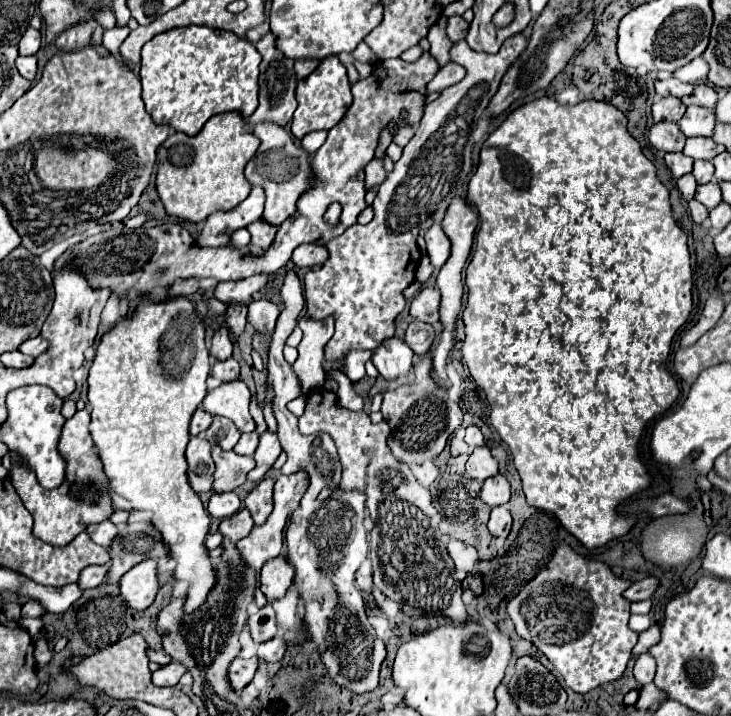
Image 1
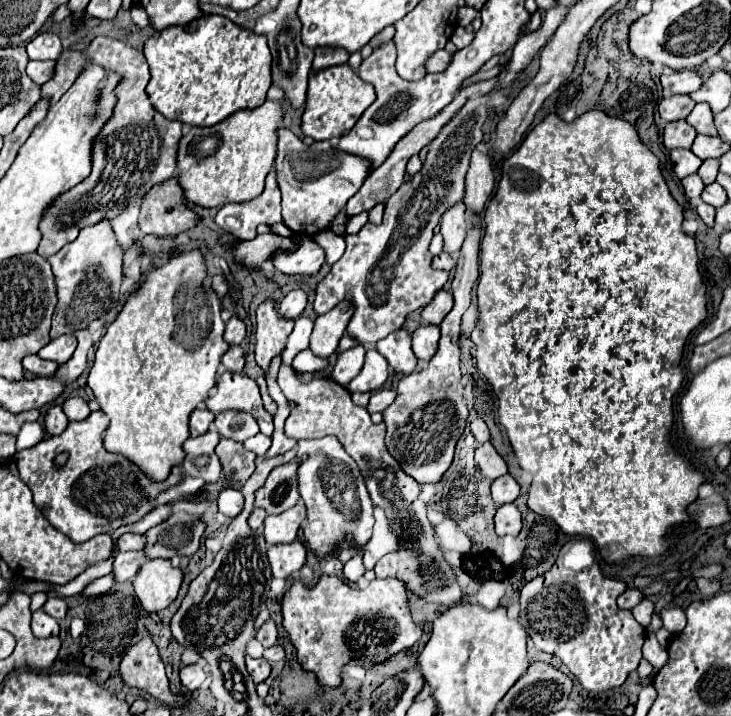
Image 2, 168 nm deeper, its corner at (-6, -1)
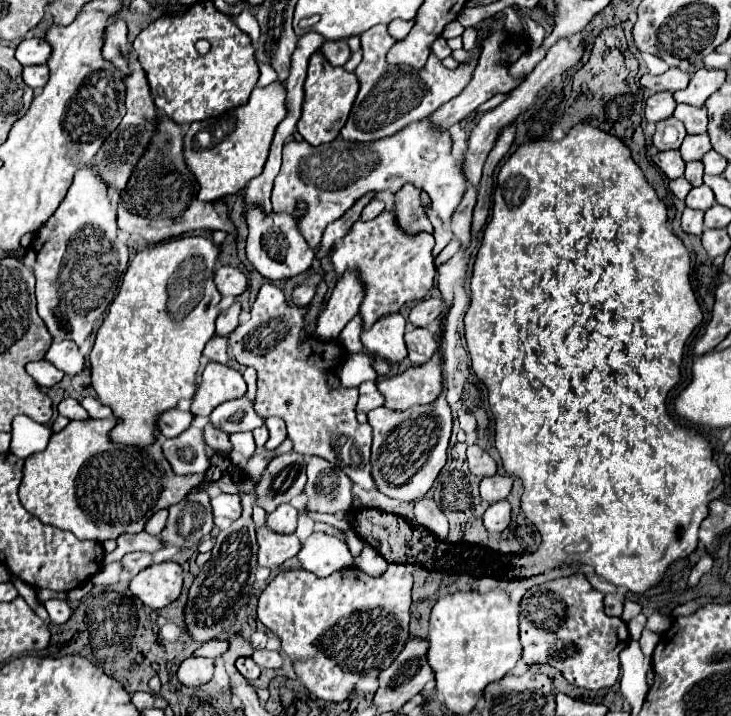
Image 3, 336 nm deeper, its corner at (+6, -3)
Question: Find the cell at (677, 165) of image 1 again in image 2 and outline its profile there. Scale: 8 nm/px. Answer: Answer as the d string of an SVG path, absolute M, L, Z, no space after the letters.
M672 150L670 160L674 162L674 172L678 178L686 178L694 172L698 172L702 160L692 150Z

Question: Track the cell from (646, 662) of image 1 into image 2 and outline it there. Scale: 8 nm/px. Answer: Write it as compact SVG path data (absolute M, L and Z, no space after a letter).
M650 632L646 634L646 642L644 642L644 658L654 666L654 674L666 664L668 660L668 654L666 654L666 648L660 646L660 642L656 640L656 634Z

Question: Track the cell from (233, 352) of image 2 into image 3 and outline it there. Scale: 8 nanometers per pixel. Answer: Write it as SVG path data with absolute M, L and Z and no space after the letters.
M214 336L208 346L204 348L204 356L210 362L220 362L228 364L228 352L226 352L226 338L224 336Z

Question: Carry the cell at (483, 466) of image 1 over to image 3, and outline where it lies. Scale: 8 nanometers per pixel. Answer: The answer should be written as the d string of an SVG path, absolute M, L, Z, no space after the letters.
M480 446L468 448L468 466L470 466L470 472L480 478L496 474L496 462Z

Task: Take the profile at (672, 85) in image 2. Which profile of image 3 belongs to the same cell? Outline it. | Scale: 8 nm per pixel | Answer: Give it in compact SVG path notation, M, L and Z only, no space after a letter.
M670 68L666 70L664 74L660 76L650 76L650 74L644 74L640 78L642 86L648 88L652 94L654 92L676 92L676 90L684 90L690 82L690 74L682 72L680 68Z

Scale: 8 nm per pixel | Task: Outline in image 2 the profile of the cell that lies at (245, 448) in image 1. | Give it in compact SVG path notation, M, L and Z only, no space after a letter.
M256 434L256 436L252 436L252 438L248 438L244 442L244 448L254 452L256 456L264 456L268 452L268 448L270 448L270 438L264 436L264 434Z

